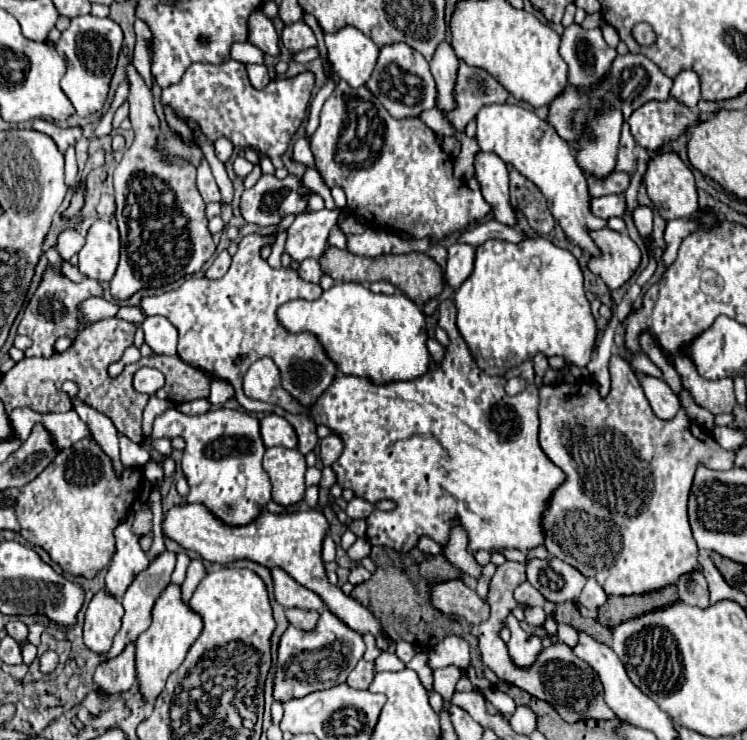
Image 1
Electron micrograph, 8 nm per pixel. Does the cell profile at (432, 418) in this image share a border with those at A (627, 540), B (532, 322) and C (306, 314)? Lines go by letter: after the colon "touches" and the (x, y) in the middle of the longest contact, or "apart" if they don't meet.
A: touches (551, 461)
B: touches (470, 349)
C: touches (383, 382)

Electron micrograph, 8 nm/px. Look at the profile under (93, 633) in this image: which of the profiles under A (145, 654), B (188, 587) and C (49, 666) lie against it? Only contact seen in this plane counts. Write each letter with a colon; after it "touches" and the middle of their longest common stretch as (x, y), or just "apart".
A: apart
B: apart
C: apart

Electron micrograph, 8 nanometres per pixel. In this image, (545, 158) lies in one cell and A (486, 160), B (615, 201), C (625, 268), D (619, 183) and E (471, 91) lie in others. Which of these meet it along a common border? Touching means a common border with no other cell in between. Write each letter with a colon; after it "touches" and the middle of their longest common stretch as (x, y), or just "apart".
A: touches (496, 154)
B: touches (595, 214)
C: touches (595, 242)
D: touches (588, 187)
E: touches (489, 104)

